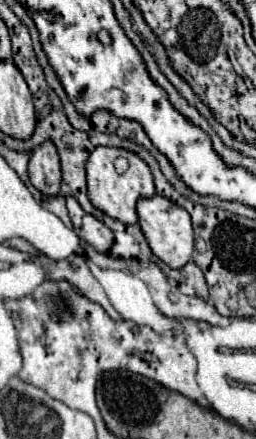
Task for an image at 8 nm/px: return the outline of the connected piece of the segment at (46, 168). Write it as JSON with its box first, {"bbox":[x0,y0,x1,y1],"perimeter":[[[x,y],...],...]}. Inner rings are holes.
{"bbox":[29,142,61,196],"perimeter":[[[51,142],[35,148],[29,162],[31,184],[45,196],[59,196],[61,192],[61,166],[57,148]]]}

